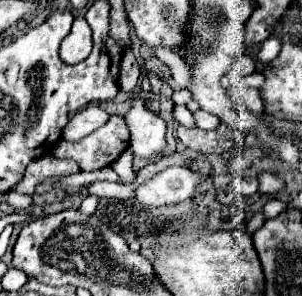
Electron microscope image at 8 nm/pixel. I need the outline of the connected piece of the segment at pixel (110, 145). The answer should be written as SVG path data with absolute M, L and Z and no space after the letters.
M112 114L102 128L94 130L76 144L62 138L54 146L52 154L60 160L74 160L80 166L80 170L100 170L104 166L110 166L128 148L128 142L130 132L126 128L124 118Z

